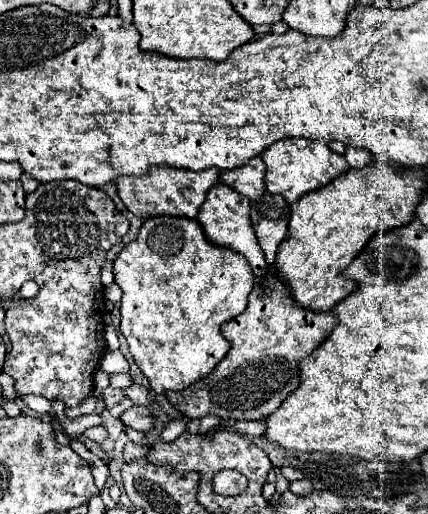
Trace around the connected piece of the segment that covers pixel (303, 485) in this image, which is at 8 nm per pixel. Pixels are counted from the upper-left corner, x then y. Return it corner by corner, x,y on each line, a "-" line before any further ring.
299,480
299,482
291,482
291,492
297,494
297,496
307,496
313,492
313,484
311,480

